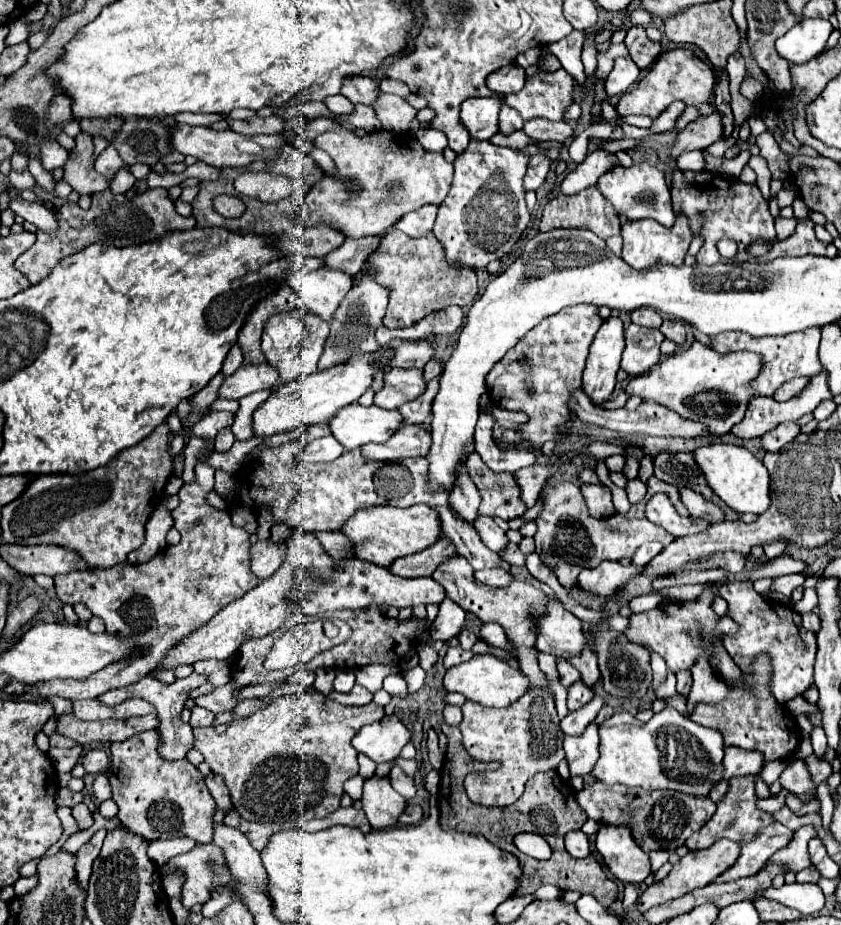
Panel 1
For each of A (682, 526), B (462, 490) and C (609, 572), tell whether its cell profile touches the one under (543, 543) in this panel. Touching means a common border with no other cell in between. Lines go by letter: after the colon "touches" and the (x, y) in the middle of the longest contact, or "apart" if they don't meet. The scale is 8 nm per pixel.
A: touches (655, 523)
B: apart
C: touches (594, 568)

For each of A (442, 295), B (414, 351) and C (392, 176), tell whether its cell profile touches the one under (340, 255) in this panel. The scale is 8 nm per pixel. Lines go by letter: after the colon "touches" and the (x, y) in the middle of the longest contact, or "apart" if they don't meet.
A: touches (375, 249)
B: apart
C: touches (366, 236)

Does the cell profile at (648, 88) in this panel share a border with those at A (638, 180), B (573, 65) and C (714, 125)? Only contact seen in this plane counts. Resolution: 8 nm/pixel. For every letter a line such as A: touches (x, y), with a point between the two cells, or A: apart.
A: apart
B: apart
C: touches (707, 116)

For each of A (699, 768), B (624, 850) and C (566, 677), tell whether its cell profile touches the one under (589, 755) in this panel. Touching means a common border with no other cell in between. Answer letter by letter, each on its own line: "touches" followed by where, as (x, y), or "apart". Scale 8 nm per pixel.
A: touches (599, 751)
B: apart
C: apart

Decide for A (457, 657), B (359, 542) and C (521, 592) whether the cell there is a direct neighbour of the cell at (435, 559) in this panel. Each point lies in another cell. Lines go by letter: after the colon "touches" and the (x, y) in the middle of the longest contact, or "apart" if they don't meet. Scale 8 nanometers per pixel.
A: apart
B: touches (416, 552)
C: touches (443, 563)

